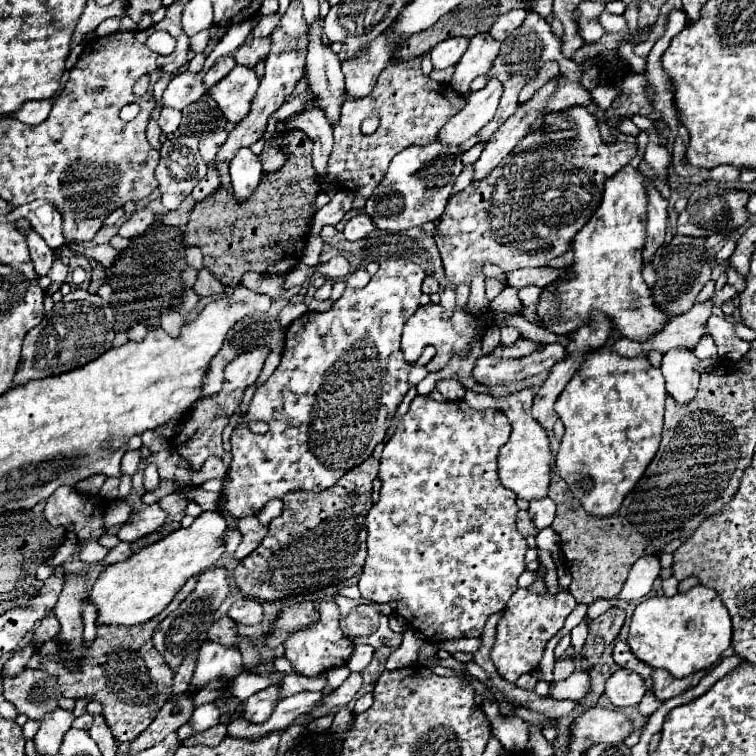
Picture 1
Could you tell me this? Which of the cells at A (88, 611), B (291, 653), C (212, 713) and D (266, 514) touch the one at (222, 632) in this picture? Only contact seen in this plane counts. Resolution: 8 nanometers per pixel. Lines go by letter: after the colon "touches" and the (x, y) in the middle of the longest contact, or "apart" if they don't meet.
A: apart
B: apart
C: apart
D: apart

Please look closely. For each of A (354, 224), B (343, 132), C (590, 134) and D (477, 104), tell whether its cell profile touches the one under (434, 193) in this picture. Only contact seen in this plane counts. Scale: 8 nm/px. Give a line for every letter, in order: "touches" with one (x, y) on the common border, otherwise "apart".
A: touches (370, 218)
B: touches (394, 156)
C: touches (443, 209)
D: touches (447, 143)

